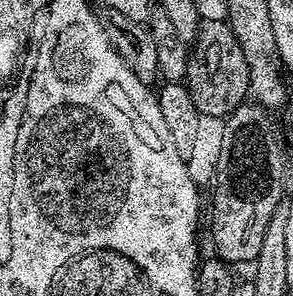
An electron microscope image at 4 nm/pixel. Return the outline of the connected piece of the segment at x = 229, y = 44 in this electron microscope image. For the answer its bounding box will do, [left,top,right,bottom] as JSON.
[183,22,249,117]

